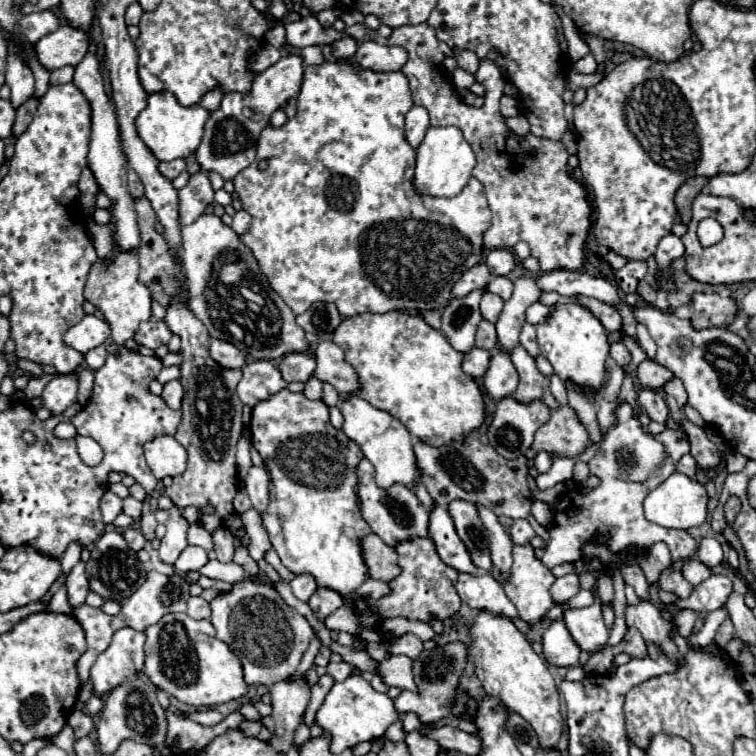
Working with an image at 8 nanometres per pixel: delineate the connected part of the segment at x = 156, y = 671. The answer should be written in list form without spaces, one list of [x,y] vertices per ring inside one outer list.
[[[168,613],[146,631],[146,663],[148,679],[168,695],[192,707],[214,707],[240,699],[248,693],[244,669],[232,649],[216,637],[210,621],[198,621],[186,613]]]

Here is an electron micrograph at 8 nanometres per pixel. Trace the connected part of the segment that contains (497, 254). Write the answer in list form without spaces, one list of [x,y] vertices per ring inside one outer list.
[[[492,249],[484,263],[492,275],[508,275],[516,265],[516,255],[510,249]]]

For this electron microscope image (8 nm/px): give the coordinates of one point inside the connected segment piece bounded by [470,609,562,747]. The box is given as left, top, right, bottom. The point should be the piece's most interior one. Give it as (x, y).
(506, 664)

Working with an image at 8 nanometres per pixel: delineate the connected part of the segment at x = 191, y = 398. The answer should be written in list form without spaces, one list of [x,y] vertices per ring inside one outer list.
[[[176,297],[168,307],[166,325],[172,333],[180,335],[182,339],[182,353],[184,361],[180,363],[182,369],[182,385],[186,389],[186,397],[182,401],[182,425],[178,427],[176,439],[188,451],[188,465],[186,471],[174,477],[174,483],[164,491],[176,505],[214,505],[214,515],[200,517],[200,525],[214,533],[218,525],[226,525],[226,517],[234,513],[232,499],[238,493],[238,469],[236,469],[236,443],[242,437],[242,401],[238,399],[236,385],[242,377],[240,369],[222,369],[210,357],[210,335],[208,329],[198,321],[190,309],[186,307],[186,299]]]

